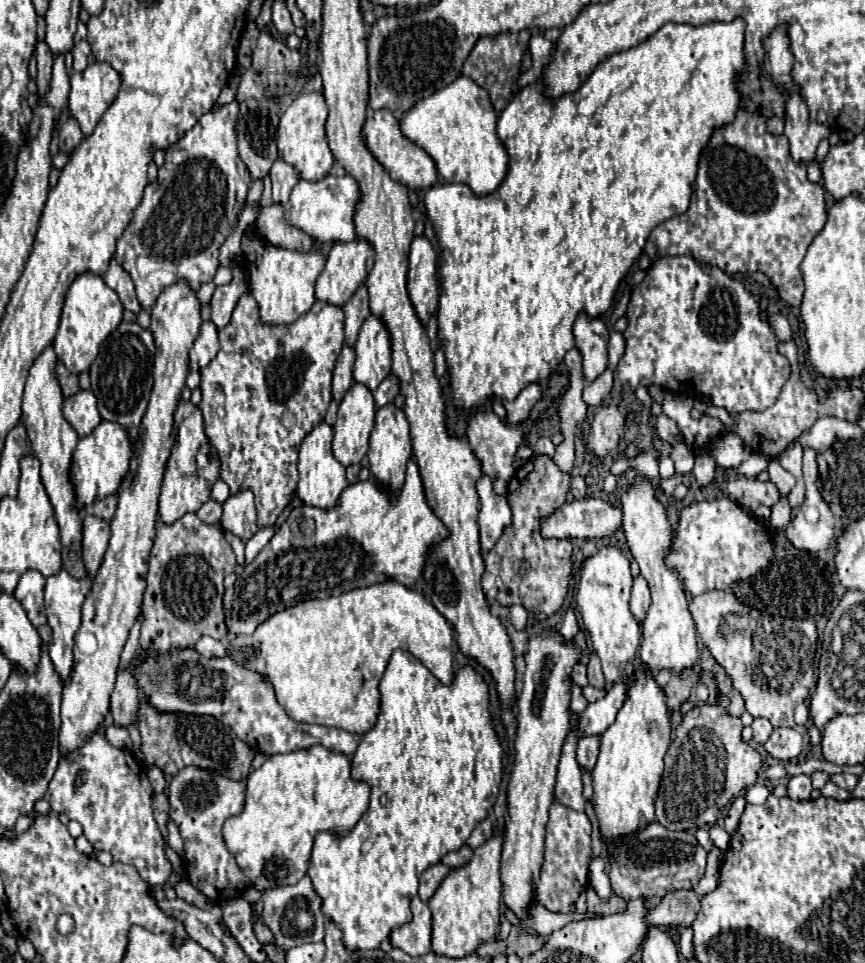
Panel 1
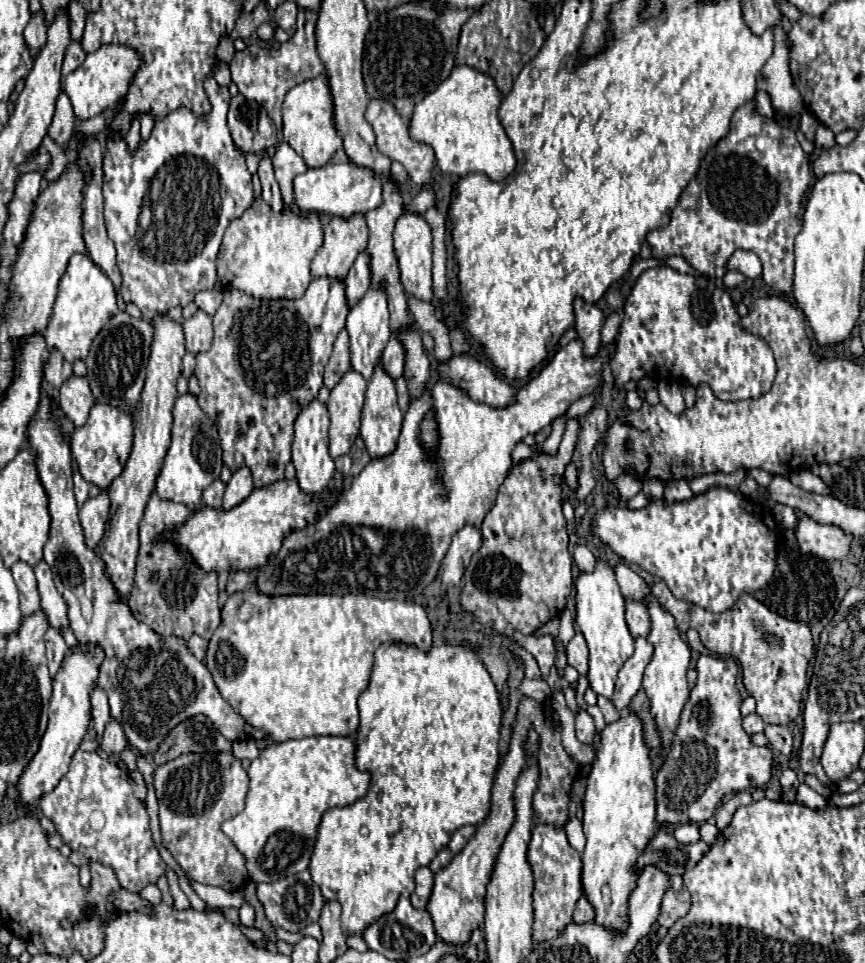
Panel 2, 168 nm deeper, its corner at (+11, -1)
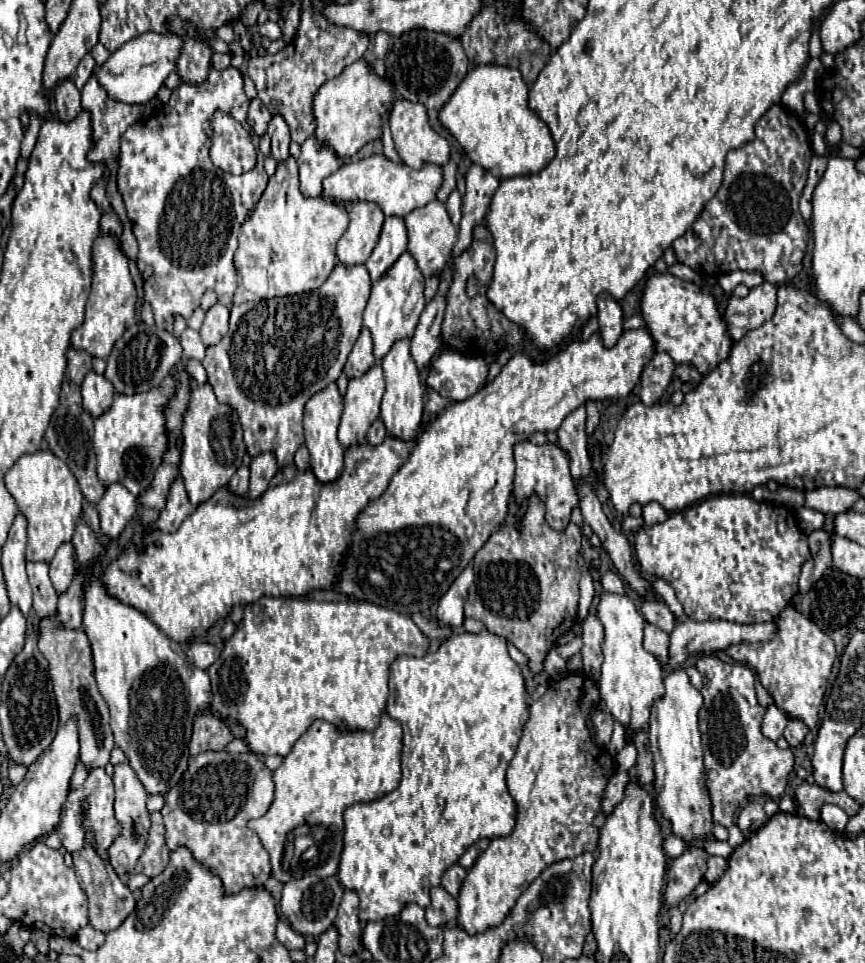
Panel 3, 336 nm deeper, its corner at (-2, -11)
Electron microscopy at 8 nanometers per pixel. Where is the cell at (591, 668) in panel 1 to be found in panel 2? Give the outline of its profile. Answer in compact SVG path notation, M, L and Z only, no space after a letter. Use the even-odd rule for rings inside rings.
M582 633L574 635L574 639L568 643L566 655L568 655L568 665L572 665L580 675L588 673L588 647Z

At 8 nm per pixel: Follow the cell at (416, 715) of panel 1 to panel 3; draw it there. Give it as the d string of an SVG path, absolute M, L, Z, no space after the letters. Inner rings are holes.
M489 631L481 633L455 633L447 637L437 651L427 653L425 657L399 657L391 665L391 675L389 675L389 699L385 711L393 717L399 719L403 725L403 779L399 787L379 801L369 801L369 803L355 803L345 811L345 847L341 855L341 865L339 865L339 883L345 889L353 889L359 895L359 919L361 923L367 921L377 921L385 919L389 915L397 915L405 903L419 903L421 907L427 907L429 901L429 889L437 887L441 883L441 875L459 861L459 857L465 853L465 849L479 839L493 839L493 837L505 837L513 831L515 827L515 815L517 807L513 797L509 795L507 783L505 783L505 769L509 761L515 755L517 743L521 739L523 727L529 719L529 707L527 707L527 691L525 691L525 679L521 675L521 667L509 657L507 653L507 641L499 635L493 635Z

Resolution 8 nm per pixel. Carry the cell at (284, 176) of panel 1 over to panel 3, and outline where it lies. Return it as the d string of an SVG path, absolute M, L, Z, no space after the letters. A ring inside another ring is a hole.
M311 135L301 145L299 163L299 179L301 179L301 193L305 197L319 197L323 187L323 179L337 171L345 159L341 159L331 147L317 143L317 137Z

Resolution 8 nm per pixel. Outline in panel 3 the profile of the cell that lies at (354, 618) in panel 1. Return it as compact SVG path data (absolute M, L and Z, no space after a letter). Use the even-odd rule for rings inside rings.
M261 597L257 605L267 619L263 619L261 625L255 625L247 611L233 637L225 643L225 657L221 651L219 659L207 669L207 673L211 677L213 693L209 709L221 719L237 721L245 727L243 741L249 751L263 757L285 757L315 719L329 721L339 729L373 731L379 725L379 717L389 695L385 683L389 679L389 665L393 659L397 659L397 655L425 655L429 649L429 639L411 621L411 617L403 617L375 603Z

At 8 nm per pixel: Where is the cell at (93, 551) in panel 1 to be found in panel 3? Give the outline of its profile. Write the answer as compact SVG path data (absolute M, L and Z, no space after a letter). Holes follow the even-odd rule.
M111 483L105 489L103 499L97 503L97 509L99 509L103 533L109 535L113 541L117 541L119 533L125 529L127 521L137 511L137 497L131 495L125 485Z

